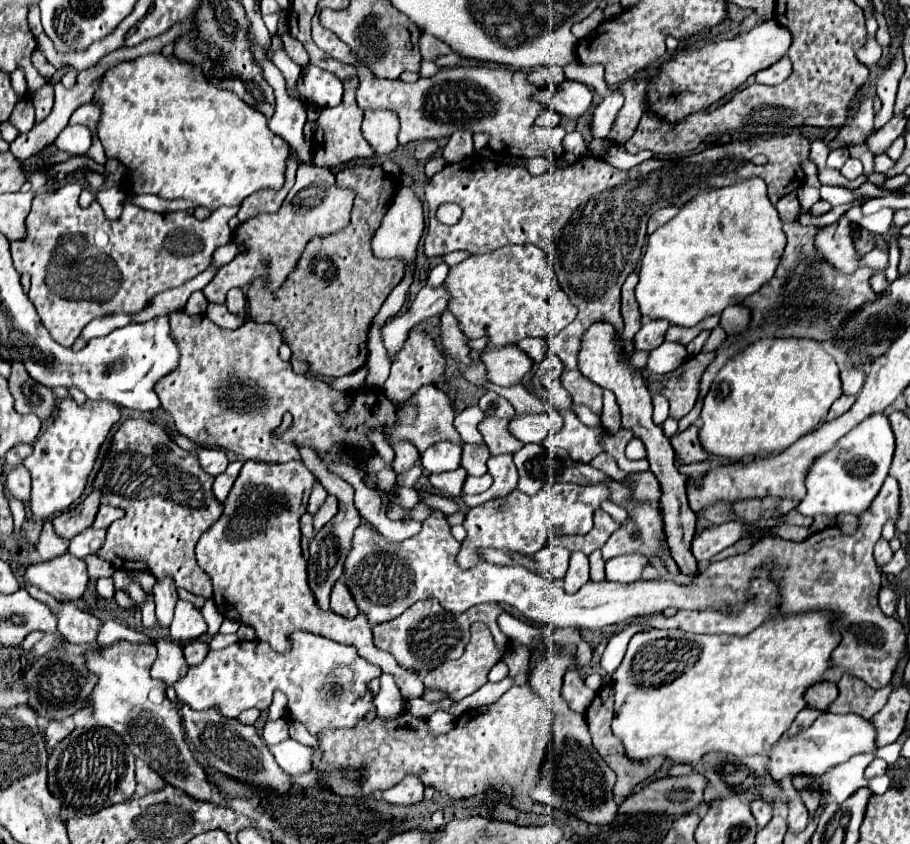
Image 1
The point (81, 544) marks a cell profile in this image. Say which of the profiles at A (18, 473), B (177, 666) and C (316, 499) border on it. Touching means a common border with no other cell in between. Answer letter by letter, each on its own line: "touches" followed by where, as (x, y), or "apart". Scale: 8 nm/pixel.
A: apart
B: apart
C: apart

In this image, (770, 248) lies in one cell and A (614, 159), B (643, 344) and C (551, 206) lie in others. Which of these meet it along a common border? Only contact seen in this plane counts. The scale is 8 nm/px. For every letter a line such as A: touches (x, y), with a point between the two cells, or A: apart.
A: apart
B: touches (662, 318)
C: touches (732, 184)

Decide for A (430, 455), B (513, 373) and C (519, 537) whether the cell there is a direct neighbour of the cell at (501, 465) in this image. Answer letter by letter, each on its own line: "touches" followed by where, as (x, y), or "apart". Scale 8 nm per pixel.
A: apart
B: apart
C: touches (493, 499)

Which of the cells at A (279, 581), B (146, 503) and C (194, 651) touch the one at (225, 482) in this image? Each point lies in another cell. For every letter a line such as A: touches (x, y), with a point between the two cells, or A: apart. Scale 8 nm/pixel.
A: touches (234, 482)
B: touches (213, 493)
C: apart

